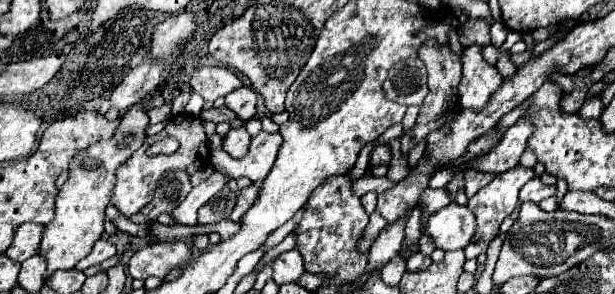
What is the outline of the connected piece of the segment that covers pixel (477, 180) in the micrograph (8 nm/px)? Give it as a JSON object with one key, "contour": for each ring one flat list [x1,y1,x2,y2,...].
{"contour":[[466,170,464,172,464,182,466,182,468,196,476,194,476,190,482,188,482,186,486,186,490,180,492,180,492,176,488,176,488,174,476,174,474,170]]}

